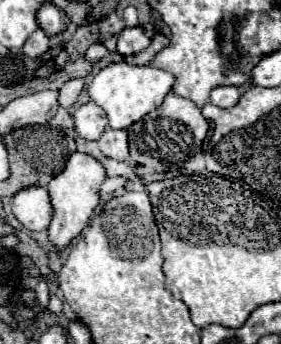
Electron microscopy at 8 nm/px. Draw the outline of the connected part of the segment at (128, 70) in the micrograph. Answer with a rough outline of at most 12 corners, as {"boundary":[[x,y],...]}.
{"boundary":[[121,60],[97,72],[89,98],[129,128],[173,90],[173,76]]}

